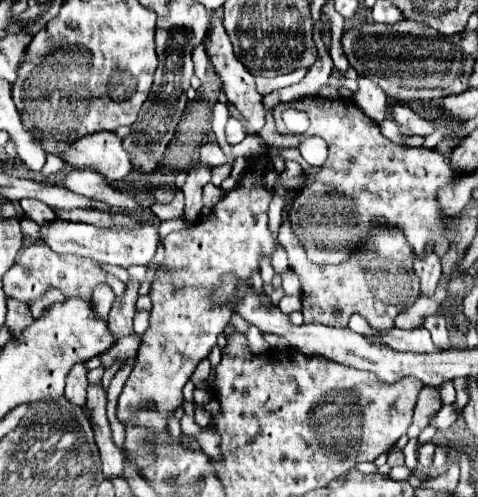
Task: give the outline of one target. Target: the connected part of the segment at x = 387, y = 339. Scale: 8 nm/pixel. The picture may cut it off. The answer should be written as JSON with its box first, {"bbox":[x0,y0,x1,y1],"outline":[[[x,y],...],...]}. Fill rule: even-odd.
{"bbox":[367,327,435,353],"outline":[[[393,327],[389,331],[373,331],[371,335],[367,335],[367,339],[371,339],[371,343],[379,343],[395,351],[421,351],[421,353],[435,351],[435,345],[427,329],[403,331],[403,329]]]}

